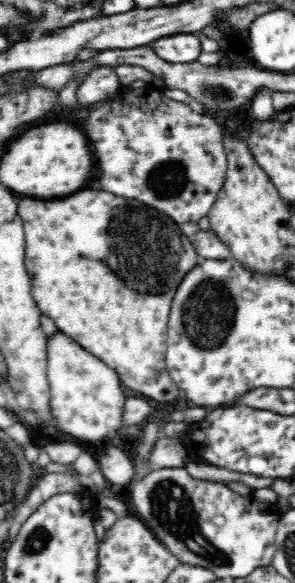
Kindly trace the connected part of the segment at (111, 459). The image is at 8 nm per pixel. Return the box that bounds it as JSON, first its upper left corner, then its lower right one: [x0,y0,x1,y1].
[98,446,134,489]

